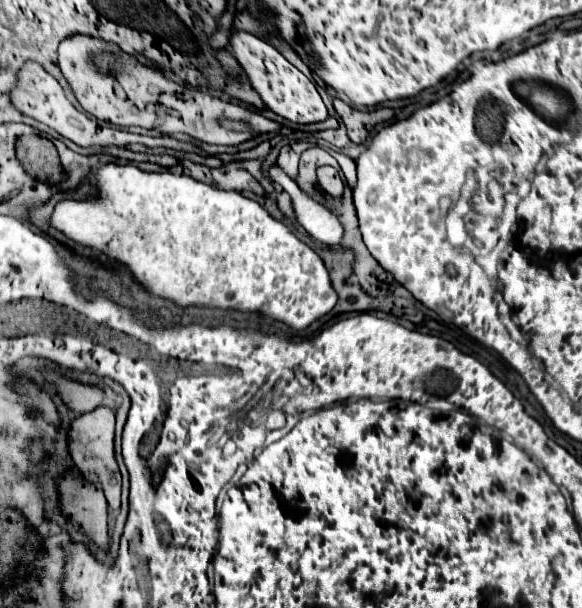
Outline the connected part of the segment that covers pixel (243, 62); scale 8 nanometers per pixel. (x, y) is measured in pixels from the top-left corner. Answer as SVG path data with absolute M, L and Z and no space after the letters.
M232 32L230 46L234 50L236 60L250 76L252 88L260 94L260 98L272 112L276 112L282 118L296 122L296 124L312 124L312 122L326 120L328 112L326 112L326 106L324 106L314 82L310 78L306 78L296 66L292 66L274 46L270 46L268 42L256 38L252 34L246 34L246 32Z

